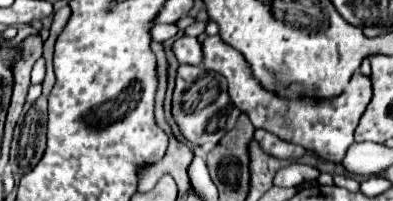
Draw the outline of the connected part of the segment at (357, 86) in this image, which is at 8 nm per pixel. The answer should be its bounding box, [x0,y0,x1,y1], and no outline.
[201,36,371,164]

